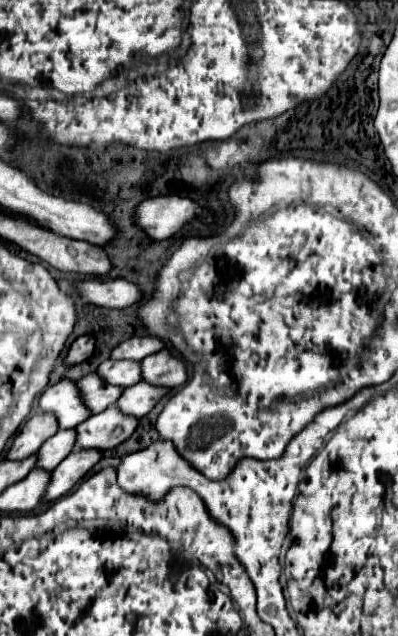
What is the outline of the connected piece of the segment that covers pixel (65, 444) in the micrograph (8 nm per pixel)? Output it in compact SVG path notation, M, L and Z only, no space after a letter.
M59 430L37 450L35 468L53 470L63 458L67 458L75 448L75 430Z

